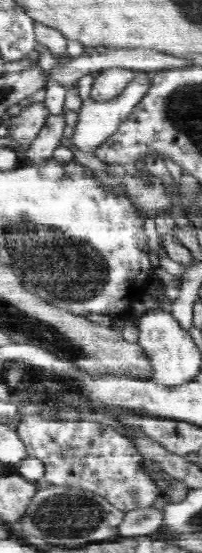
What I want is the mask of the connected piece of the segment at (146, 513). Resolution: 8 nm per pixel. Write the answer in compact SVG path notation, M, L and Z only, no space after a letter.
M152 506L125 512L117 528L119 537L151 536L159 532L164 512Z

